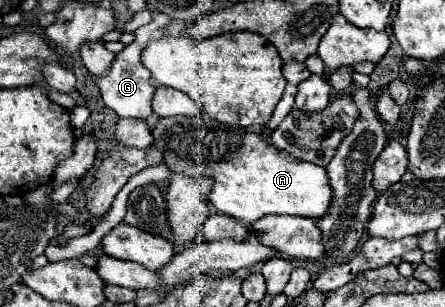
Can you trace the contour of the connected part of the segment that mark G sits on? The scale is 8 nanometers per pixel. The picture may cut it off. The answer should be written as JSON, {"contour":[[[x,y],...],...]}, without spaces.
{"contour":[[[148,23],[144,27],[140,27],[134,35],[134,43],[126,45],[122,53],[116,55],[108,75],[104,75],[98,83],[100,93],[102,93],[102,101],[106,103],[108,109],[112,109],[118,117],[130,117],[130,119],[142,119],[142,121],[150,121],[154,119],[154,111],[150,107],[152,103],[152,93],[154,93],[154,85],[150,81],[150,71],[140,63],[140,53],[144,49],[144,45],[150,41],[150,33],[154,31],[154,27]]]}

